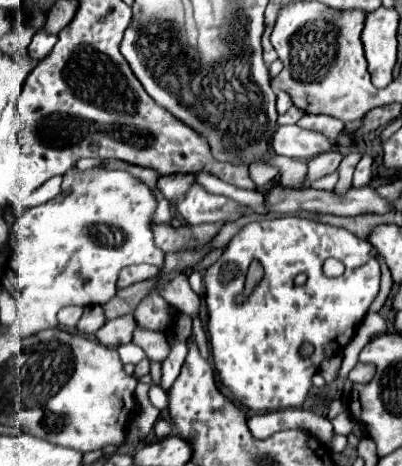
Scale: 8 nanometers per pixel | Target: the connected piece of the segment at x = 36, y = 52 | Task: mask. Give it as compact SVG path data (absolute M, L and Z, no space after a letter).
M39 30L31 44L29 44L29 56L33 60L41 60L43 56L47 56L47 52L51 52L51 48L57 44L57 36L55 34L49 34L45 30Z

